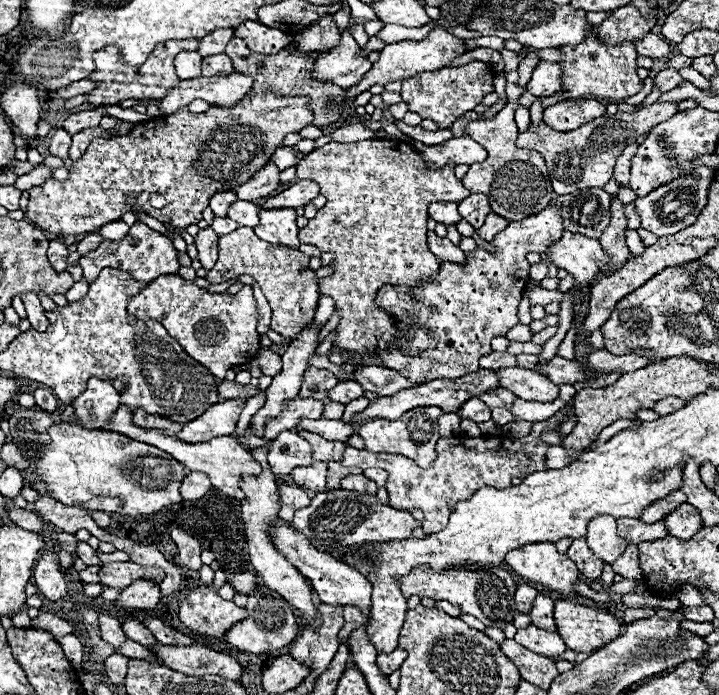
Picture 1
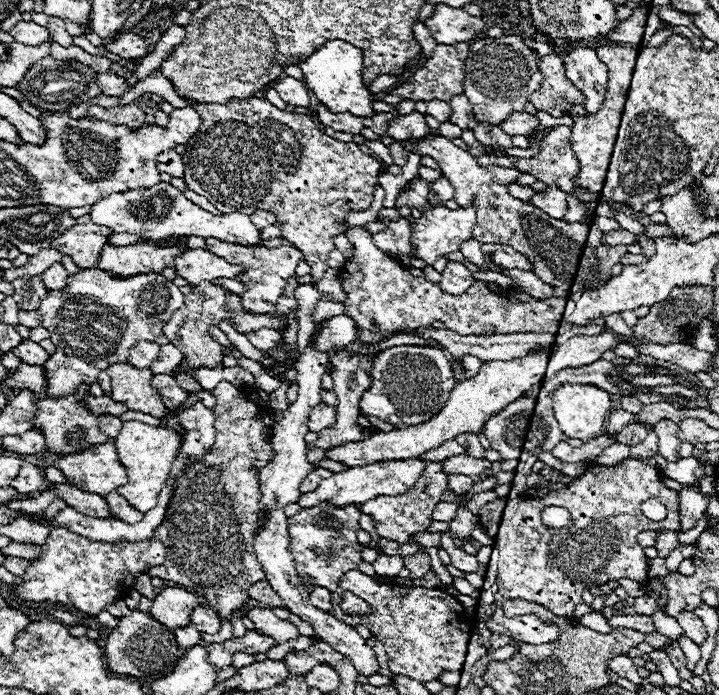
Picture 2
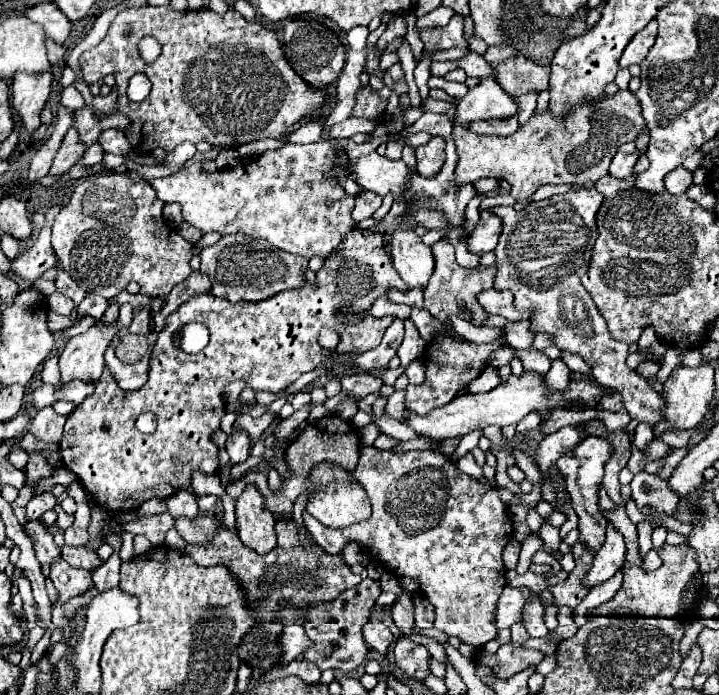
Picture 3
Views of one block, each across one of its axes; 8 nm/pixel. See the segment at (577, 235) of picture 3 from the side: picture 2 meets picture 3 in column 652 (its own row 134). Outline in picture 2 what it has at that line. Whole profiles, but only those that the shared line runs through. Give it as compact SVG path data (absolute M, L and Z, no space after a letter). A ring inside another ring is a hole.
M412 112L406 116L398 116L396 120L392 120L392 124L388 124L388 134L394 138L395 142L402 142L412 138L420 138L428 134L428 126L426 126L426 116L420 112Z

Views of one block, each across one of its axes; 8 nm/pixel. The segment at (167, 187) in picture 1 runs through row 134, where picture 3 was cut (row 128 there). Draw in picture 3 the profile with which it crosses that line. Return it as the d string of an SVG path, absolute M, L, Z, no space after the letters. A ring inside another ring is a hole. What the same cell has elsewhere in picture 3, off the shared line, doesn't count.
M142 6L142 8L126 8L122 10L114 22L106 38L92 50L80 56L80 68L88 86L100 82L106 74L114 74L118 80L118 106L108 114L124 114L130 124L124 130L132 152L152 154L156 148L172 152L182 142L198 144L206 140L208 144L226 144L240 146L246 142L262 140L262 138L278 138L284 140L284 132L288 126L296 124L304 114L316 110L316 116L322 114L326 106L326 90L312 90L304 80L288 66L282 44L274 30L264 28L256 22L246 22L240 12L228 10L224 16L216 14L210 8L200 10L172 10L170 6ZM132 28L132 34L126 36L126 30ZM144 36L154 36L162 46L162 52L152 64L146 64L138 52L138 42ZM134 74L146 74L152 82L152 92L140 104L134 104L126 96L128 80ZM222 80L236 80L236 94L224 86Z

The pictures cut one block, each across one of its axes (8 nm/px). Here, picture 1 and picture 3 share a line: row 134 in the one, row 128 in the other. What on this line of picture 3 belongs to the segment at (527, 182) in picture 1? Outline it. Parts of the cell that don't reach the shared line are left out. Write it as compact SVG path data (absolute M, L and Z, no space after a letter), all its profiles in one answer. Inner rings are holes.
M518 114L510 116L508 120L484 120L484 122L472 122L470 130L478 136L484 134L498 134L498 136L512 136L518 130Z

